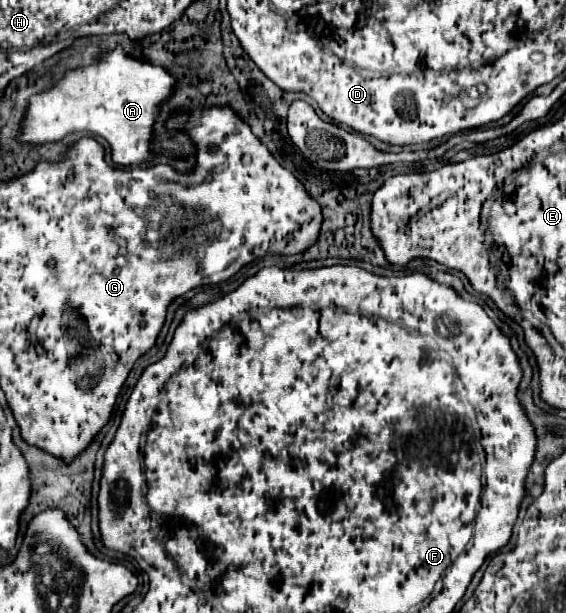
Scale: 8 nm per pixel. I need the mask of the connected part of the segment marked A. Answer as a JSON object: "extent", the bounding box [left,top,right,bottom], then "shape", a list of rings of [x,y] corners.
{"extent":[19,48,175,166],"shape":[[[115,48],[111,54],[103,54],[97,66],[71,70],[55,88],[31,98],[19,140],[43,144],[61,140],[69,132],[93,132],[109,142],[113,162],[137,166],[153,158],[147,150],[153,116],[157,106],[171,96],[173,82],[175,80],[163,68],[153,66],[145,58],[127,58],[121,48]]]}

